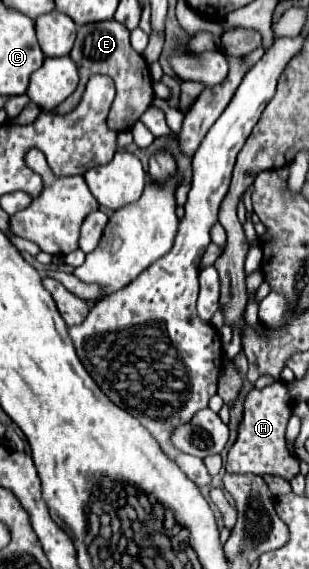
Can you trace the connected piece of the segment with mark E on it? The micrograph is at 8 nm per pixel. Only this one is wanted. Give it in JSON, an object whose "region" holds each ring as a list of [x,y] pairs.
{"region":[[[105,20],[105,22],[93,22],[93,24],[79,26],[77,40],[75,40],[75,46],[73,46],[69,56],[71,56],[71,60],[79,68],[79,86],[77,86],[75,94],[71,94],[65,102],[61,102],[61,106],[51,110],[53,114],[67,114],[67,112],[71,112],[79,104],[81,94],[85,90],[85,84],[87,84],[89,76],[93,76],[93,74],[107,74],[107,76],[113,78],[113,82],[117,86],[117,96],[113,100],[113,106],[111,106],[109,118],[107,118],[107,126],[111,130],[115,130],[115,132],[129,130],[141,118],[141,114],[151,106],[155,94],[153,94],[153,88],[151,88],[149,66],[143,60],[143,56],[137,54],[131,48],[129,32],[119,22]]]}

